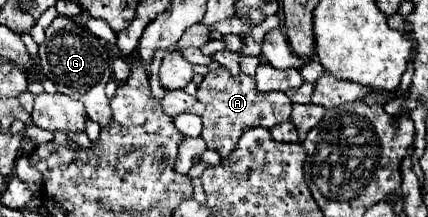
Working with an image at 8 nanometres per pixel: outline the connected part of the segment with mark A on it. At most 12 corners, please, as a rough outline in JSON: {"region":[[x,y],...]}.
{"region":[[208,72],[194,98],[206,106],[200,138],[230,156],[260,124],[290,120],[292,100],[260,94],[242,72]]}

